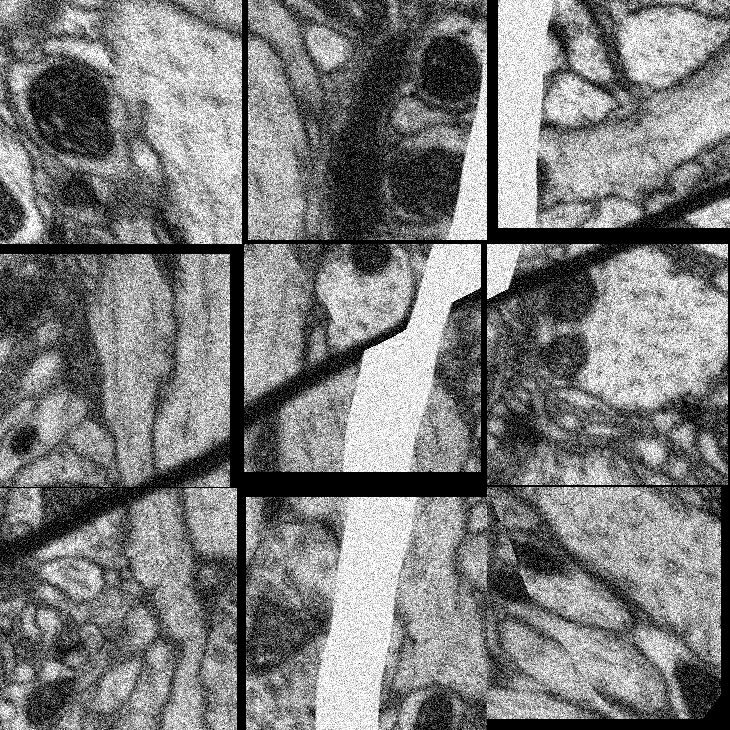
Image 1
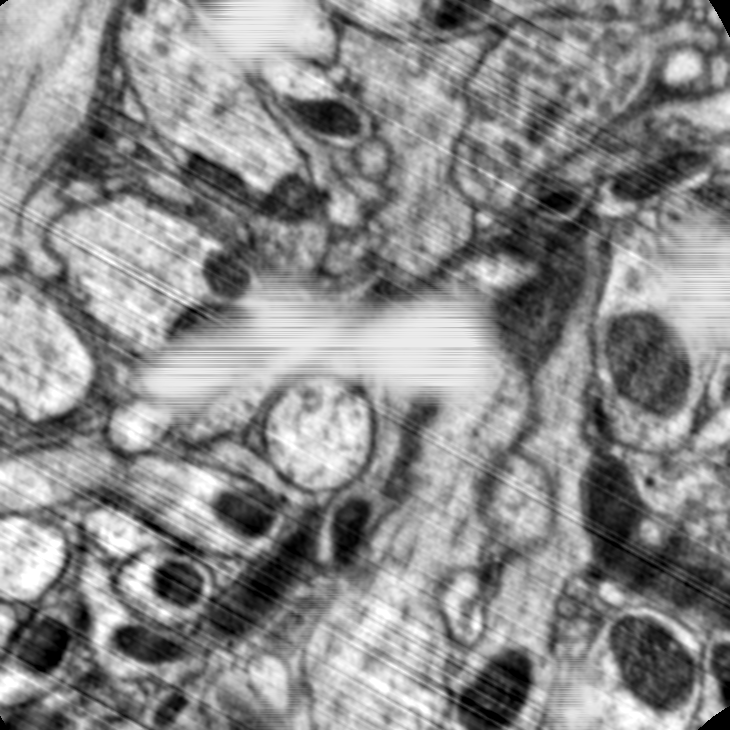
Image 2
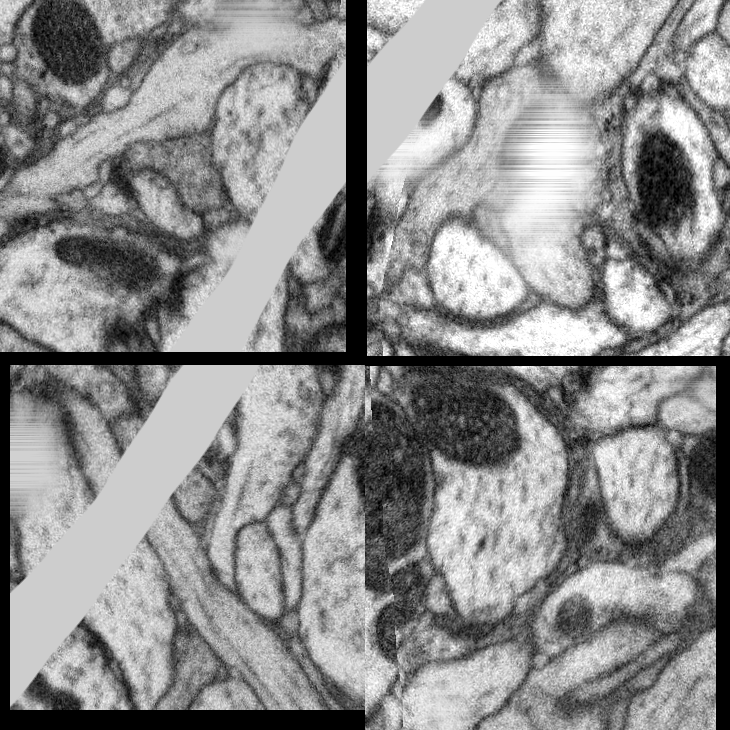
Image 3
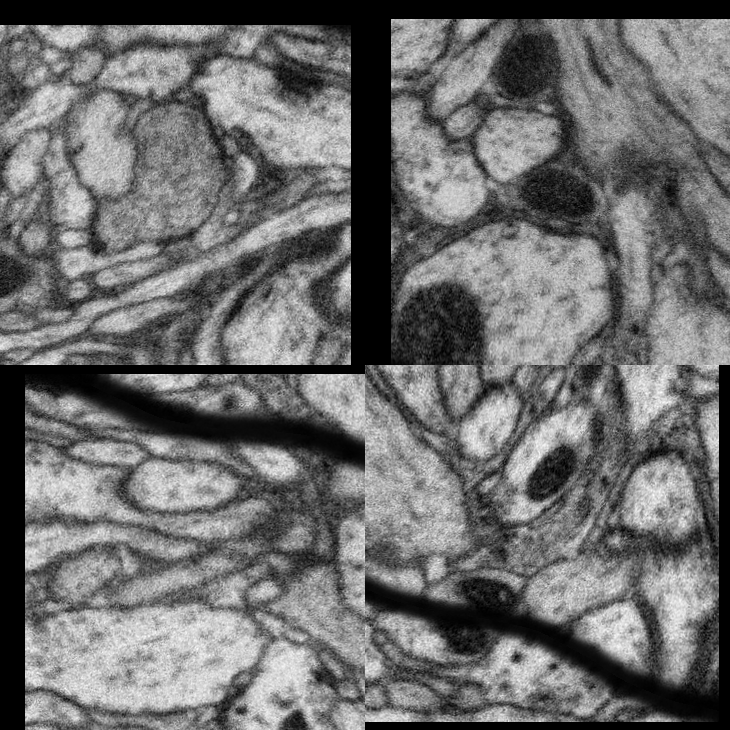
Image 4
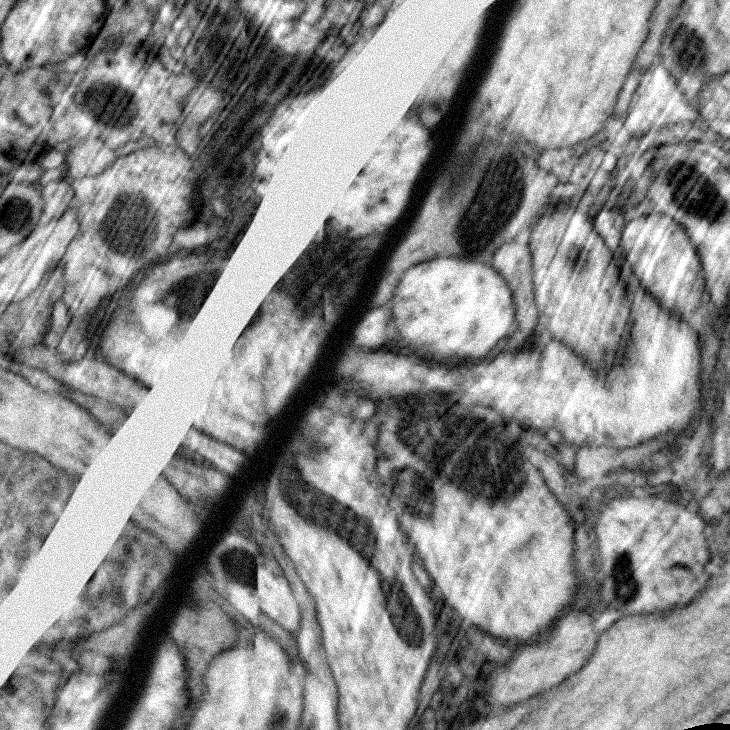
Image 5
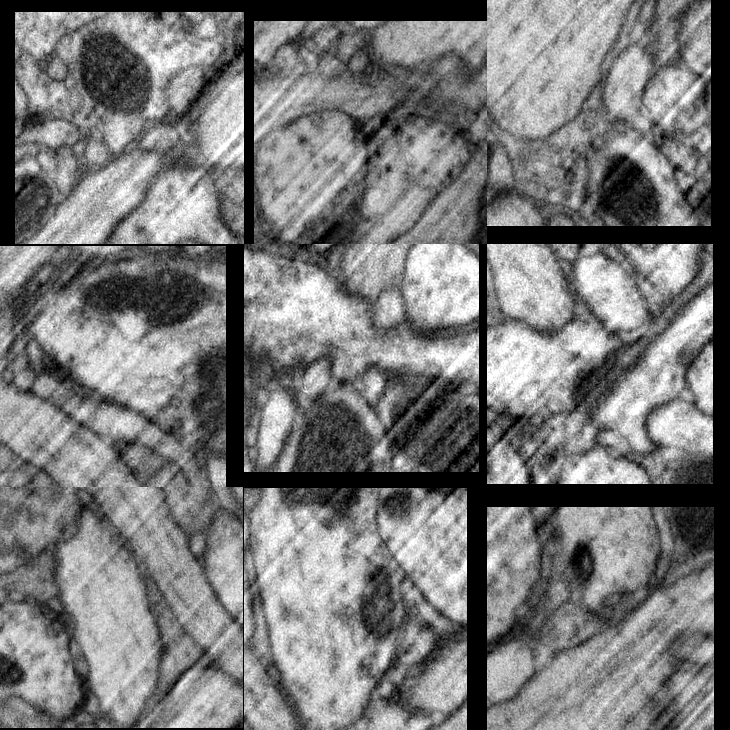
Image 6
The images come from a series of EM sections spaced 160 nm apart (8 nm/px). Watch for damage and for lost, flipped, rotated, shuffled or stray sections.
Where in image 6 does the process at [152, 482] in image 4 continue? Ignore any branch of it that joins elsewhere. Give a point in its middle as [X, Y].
[233, 562]

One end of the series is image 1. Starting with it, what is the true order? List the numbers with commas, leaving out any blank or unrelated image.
1, 2, 5, 6, 3, 4

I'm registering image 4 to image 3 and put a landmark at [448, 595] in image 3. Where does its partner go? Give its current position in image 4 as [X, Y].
[601, 331]

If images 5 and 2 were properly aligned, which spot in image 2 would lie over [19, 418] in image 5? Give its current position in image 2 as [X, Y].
[634, 127]

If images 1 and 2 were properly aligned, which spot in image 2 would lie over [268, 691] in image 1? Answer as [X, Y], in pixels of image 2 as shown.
[564, 84]

